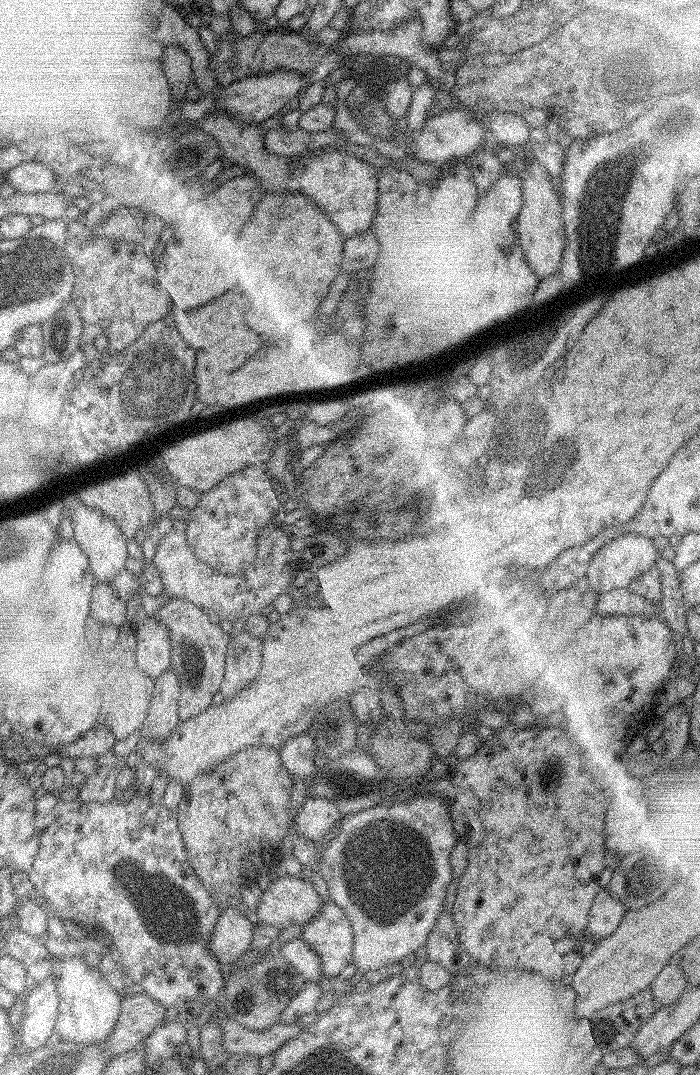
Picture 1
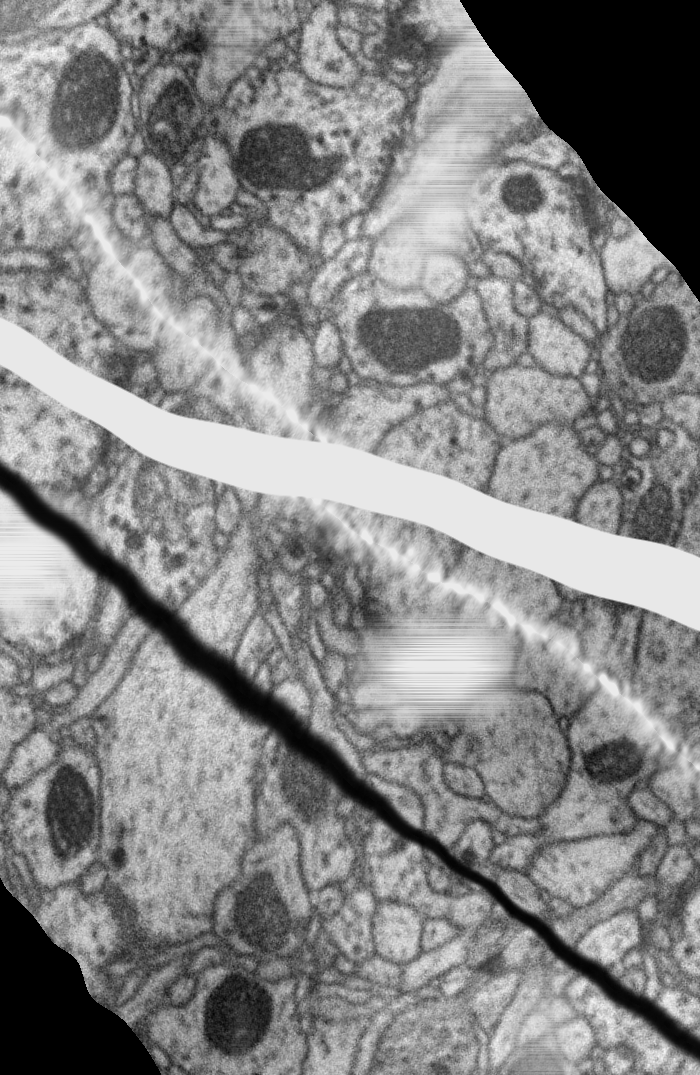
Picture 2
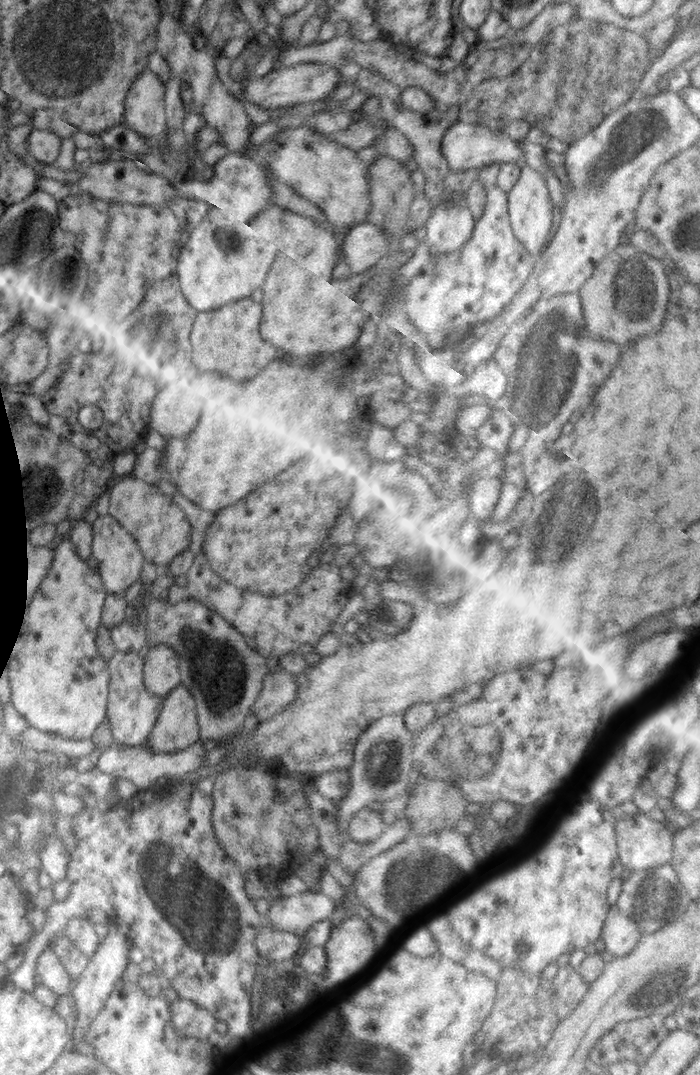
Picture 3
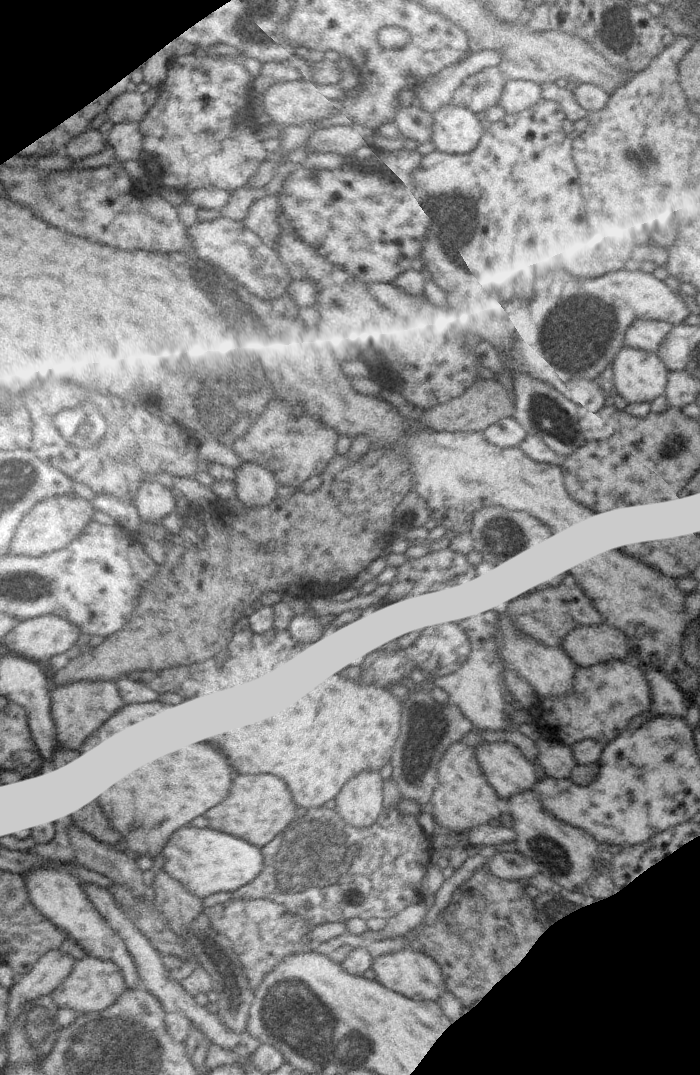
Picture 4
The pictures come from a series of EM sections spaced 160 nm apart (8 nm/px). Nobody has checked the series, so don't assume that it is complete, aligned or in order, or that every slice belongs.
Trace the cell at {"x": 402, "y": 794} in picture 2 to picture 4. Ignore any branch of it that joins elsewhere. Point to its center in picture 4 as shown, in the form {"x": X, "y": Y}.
{"x": 93, "y": 582}

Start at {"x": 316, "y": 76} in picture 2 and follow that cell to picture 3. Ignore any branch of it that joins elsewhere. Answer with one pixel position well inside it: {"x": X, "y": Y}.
{"x": 111, "y": 959}

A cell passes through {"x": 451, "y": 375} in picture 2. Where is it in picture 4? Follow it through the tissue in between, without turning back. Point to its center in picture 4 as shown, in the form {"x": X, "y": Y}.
{"x": 544, "y": 616}

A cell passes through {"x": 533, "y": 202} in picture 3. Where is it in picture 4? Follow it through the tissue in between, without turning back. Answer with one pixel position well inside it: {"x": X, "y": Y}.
{"x": 55, "y": 521}

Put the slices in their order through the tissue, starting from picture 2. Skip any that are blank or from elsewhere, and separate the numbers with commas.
2, 3, 1, 4

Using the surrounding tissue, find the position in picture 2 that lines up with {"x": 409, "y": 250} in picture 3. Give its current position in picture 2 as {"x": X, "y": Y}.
{"x": 455, "y": 840}

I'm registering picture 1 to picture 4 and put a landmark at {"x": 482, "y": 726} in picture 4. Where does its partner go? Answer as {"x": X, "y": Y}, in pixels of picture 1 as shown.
{"x": 144, "y": 542}

